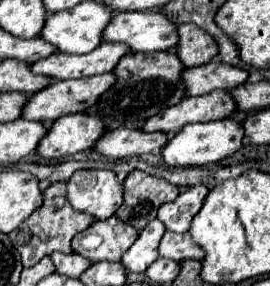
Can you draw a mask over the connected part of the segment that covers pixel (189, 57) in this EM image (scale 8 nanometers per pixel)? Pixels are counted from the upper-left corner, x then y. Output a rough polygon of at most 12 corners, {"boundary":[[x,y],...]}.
{"boundary":[[194,23],[178,25],[178,57],[186,67],[218,55],[214,39]]}

